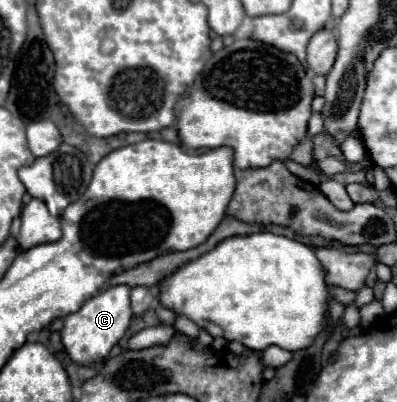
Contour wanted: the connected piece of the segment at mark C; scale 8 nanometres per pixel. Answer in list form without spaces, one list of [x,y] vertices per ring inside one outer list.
[[[114,285],[108,287],[106,291],[90,297],[76,313],[70,313],[64,319],[64,329],[62,333],[62,345],[68,357],[76,365],[94,365],[94,363],[104,363],[112,351],[112,347],[124,337],[128,325],[132,319],[132,309],[130,309],[130,287],[126,285]]]

